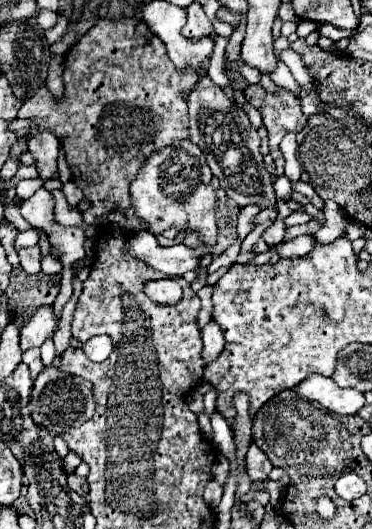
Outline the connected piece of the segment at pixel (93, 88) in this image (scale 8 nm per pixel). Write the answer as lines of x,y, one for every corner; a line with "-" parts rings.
134,18
98,20
96,26
68,50
64,66
64,100
56,102
50,92
42,94
38,90
22,104
18,118
36,122
38,130
50,130
64,142
72,180
82,188
86,202
90,202
90,208
82,212
82,218
86,224
100,226
112,210
118,208
124,212
128,208
128,188
138,168
142,168
142,160
146,160
150,152
174,144
174,140
190,138
186,92
198,84
198,76
194,76
194,72
178,72
170,62
162,40
150,31
146,23

